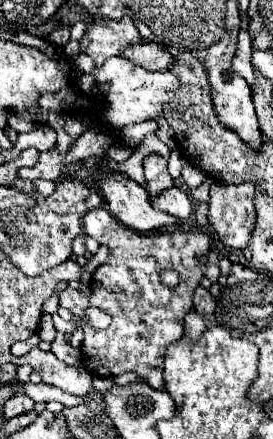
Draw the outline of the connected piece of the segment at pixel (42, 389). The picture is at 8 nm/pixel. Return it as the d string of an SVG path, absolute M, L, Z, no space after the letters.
M40 382L40 384L24 384L24 394L28 398L32 398L34 402L52 402L52 400L56 400L56 402L62 402L64 406L68 406L68 408L78 404L78 396L68 394L68 392L60 390L60 388L48 386L44 382Z

